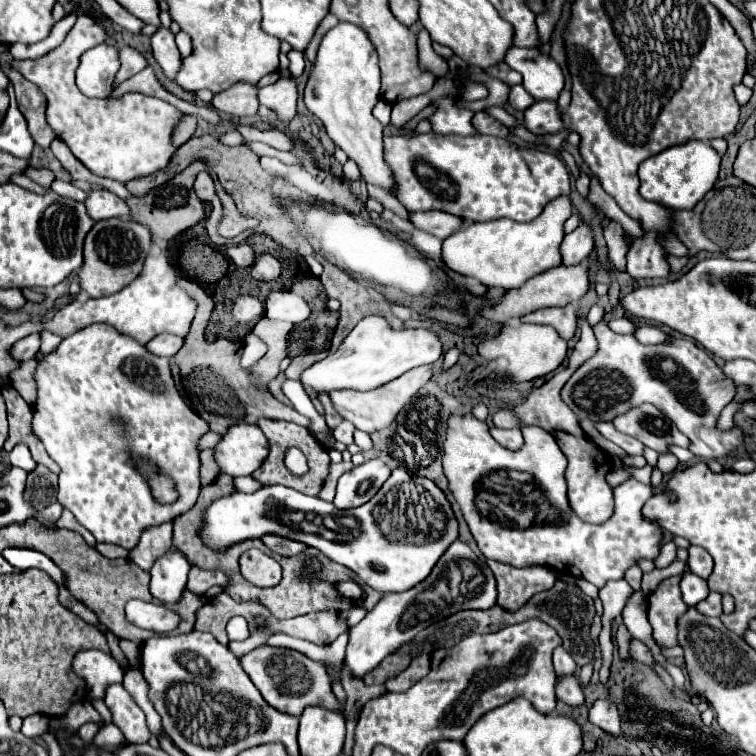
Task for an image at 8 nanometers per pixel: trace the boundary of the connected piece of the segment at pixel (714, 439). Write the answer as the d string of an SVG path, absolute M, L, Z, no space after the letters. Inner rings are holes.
M604 320L592 328L598 340L598 350L592 358L580 364L560 392L562 400L576 412L576 416L580 416L580 420L612 420L630 404L638 406L648 402L664 412L666 418L690 438L696 456L716 460L742 444L744 434L740 428L728 432L714 430L716 416L734 398L736 386L724 376L704 348L692 340L674 336L670 336L668 342L644 346L630 334L612 332Z

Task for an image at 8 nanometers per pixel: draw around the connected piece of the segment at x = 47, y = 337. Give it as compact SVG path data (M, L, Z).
M40 332L40 340L42 340L40 352L50 352L50 350L54 350L60 344L62 338L56 336L56 334L52 334L52 332Z

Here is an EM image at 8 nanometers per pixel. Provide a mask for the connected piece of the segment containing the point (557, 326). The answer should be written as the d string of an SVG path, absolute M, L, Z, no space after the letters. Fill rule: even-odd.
M572 304L564 308L544 308L520 318L520 322L546 324L552 326L564 340L570 340L576 334L576 308Z

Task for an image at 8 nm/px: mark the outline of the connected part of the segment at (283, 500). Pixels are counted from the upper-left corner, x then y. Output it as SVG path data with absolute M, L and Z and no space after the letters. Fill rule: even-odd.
M396 468L370 502L352 510L338 510L330 502L300 494L292 488L262 486L252 494L232 492L224 498L214 500L202 510L202 520L204 524L198 528L198 536L202 538L204 546L210 548L212 552L226 552L238 542L262 538L266 534L276 534L320 550L332 562L338 562L356 572L370 588L382 594L406 592L416 584L420 584L430 574L438 558L446 552L446 548L458 538L458 522L442 490L428 478L410 476L404 468Z

